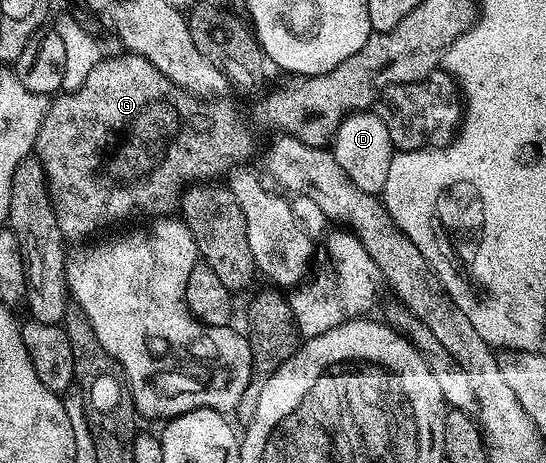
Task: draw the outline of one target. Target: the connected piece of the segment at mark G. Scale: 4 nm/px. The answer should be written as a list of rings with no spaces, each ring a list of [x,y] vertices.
[[[121,51],[118,57],[102,56],[99,64],[91,71],[91,75],[87,75],[83,87],[62,92],[56,100],[50,104],[49,110],[45,112],[45,118],[33,143],[33,153],[35,160],[45,172],[45,182],[49,185],[49,199],[53,204],[55,219],[61,236],[66,242],[81,241],[84,237],[91,236],[96,229],[105,229],[108,225],[117,225],[120,221],[127,220],[128,217],[139,216],[140,213],[149,217],[148,219],[157,219],[162,215],[172,214],[169,212],[180,203],[181,197],[183,201],[183,194],[190,183],[212,182],[214,179],[220,178],[217,177],[220,173],[226,172],[225,174],[228,174],[234,167],[244,166],[241,164],[253,153],[253,137],[249,134],[248,127],[241,122],[241,117],[231,102],[202,99],[198,94],[190,93],[189,90],[176,85],[171,79],[167,79],[167,75],[163,75],[163,71],[159,71],[159,67],[155,67],[146,57],[141,57],[137,53]]]

